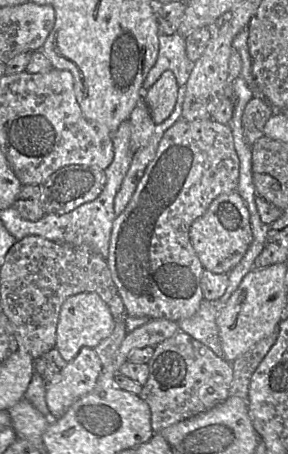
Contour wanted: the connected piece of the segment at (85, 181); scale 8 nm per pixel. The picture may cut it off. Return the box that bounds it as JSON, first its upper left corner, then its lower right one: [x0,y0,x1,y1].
[42,165,105,215]

